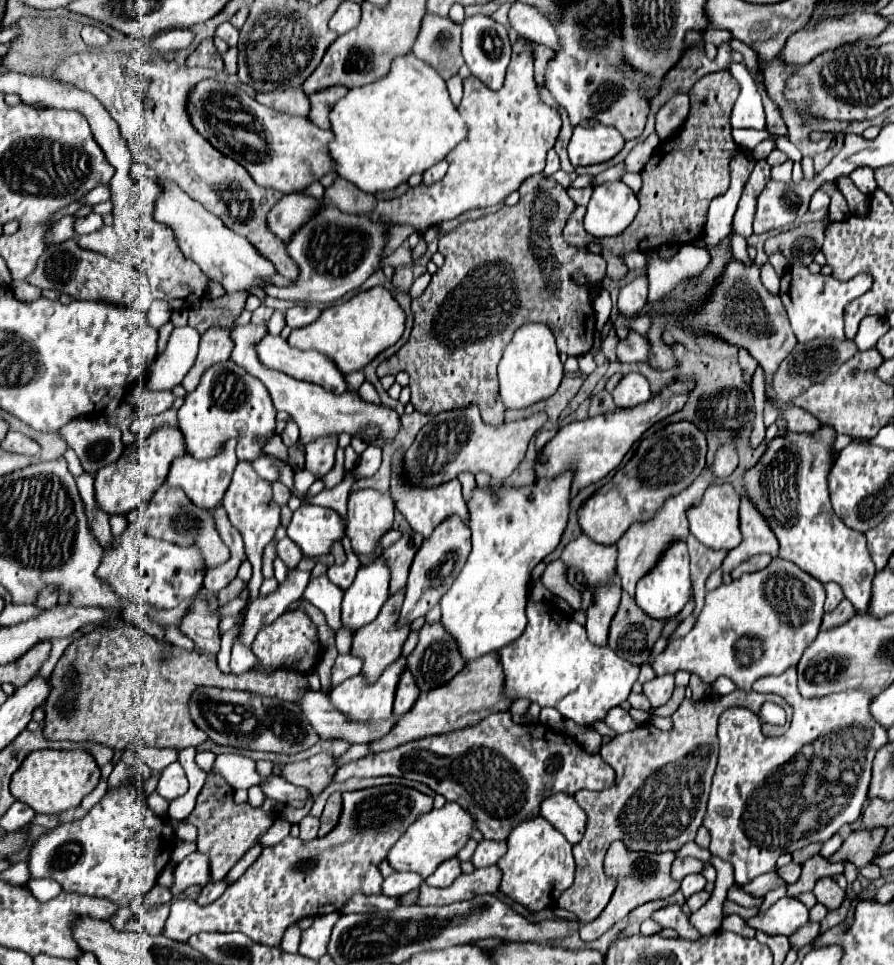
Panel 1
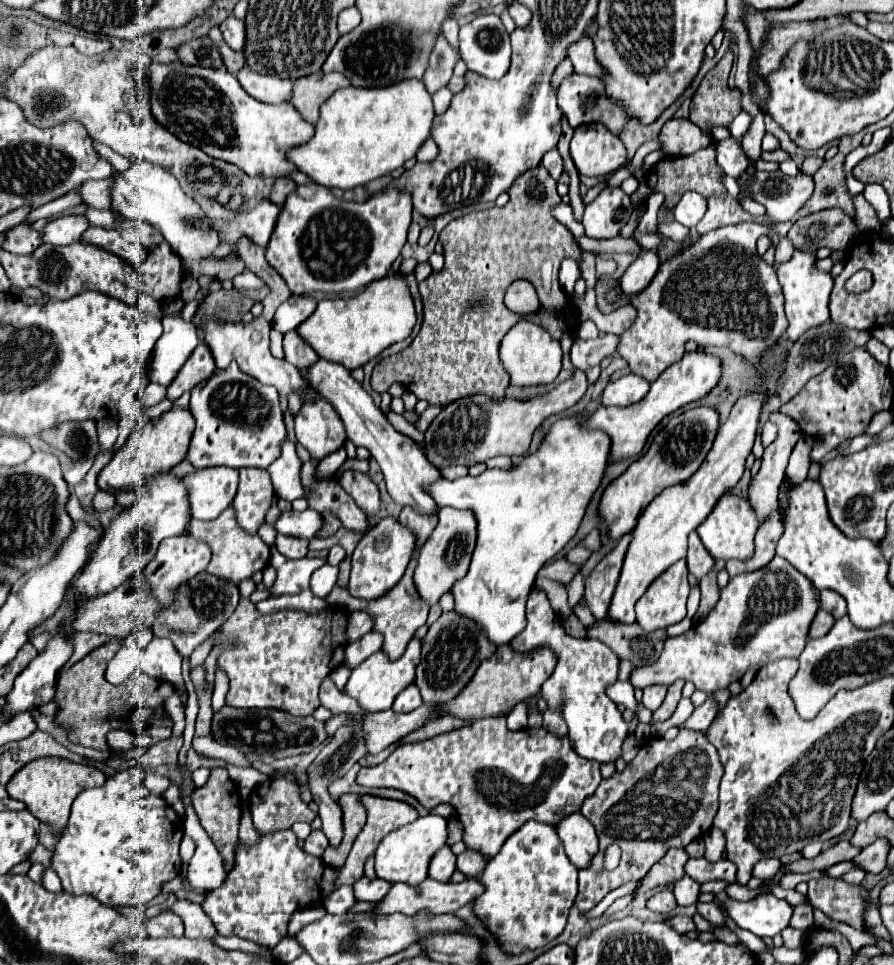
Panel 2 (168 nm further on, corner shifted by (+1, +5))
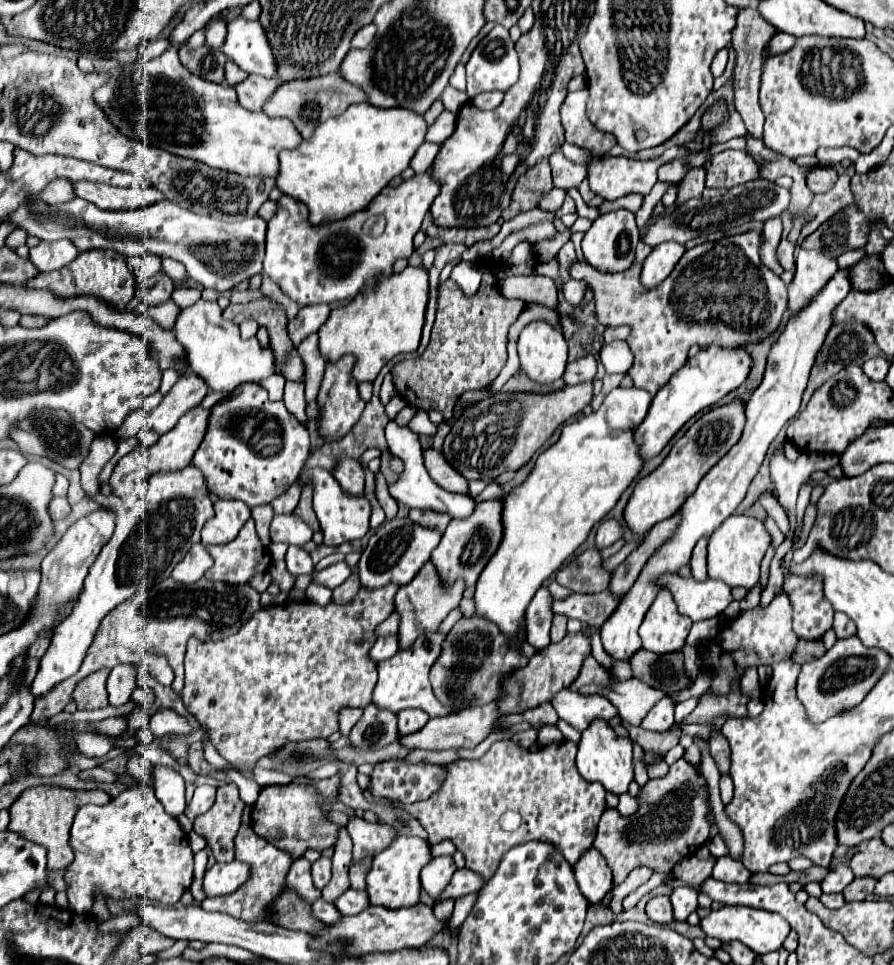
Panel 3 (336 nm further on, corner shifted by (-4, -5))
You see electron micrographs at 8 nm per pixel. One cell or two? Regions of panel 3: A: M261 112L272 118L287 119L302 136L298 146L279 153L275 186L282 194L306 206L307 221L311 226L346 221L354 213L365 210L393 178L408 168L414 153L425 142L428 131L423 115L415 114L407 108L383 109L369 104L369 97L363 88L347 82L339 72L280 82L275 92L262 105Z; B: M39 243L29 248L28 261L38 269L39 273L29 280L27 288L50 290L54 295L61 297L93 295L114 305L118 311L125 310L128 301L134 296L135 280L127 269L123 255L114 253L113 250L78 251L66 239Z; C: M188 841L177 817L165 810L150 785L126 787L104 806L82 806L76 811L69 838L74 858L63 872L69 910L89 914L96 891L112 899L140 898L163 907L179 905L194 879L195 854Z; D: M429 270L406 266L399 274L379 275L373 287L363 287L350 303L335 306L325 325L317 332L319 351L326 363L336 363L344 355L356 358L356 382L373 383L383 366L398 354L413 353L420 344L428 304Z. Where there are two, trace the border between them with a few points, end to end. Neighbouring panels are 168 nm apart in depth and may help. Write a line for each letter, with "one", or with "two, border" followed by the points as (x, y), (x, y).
A: two, border (368, 103), (363, 101), (350, 104), (341, 113), (326, 119), (308, 137), (302, 139)
B: two, border (79, 251), (60, 269), (39, 271)
C: one
D: one

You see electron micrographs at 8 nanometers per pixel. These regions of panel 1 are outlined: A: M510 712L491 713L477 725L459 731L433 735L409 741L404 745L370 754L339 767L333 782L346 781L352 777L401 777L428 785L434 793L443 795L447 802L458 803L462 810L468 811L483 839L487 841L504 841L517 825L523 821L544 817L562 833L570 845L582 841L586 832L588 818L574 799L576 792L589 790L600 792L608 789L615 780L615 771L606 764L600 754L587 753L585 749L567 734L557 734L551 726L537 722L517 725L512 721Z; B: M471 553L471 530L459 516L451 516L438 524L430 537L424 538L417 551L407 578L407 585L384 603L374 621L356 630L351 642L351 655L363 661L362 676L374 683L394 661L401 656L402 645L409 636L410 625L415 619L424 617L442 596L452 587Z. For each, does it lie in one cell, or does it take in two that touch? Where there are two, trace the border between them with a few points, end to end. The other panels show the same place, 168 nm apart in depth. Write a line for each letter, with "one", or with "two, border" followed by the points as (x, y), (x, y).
A: two, border (573, 795), (566, 792), (551, 794), (540, 806), (541, 815)
B: two, border (405, 585), (406, 589), (398, 613), (397, 623), (399, 625), (408, 624)

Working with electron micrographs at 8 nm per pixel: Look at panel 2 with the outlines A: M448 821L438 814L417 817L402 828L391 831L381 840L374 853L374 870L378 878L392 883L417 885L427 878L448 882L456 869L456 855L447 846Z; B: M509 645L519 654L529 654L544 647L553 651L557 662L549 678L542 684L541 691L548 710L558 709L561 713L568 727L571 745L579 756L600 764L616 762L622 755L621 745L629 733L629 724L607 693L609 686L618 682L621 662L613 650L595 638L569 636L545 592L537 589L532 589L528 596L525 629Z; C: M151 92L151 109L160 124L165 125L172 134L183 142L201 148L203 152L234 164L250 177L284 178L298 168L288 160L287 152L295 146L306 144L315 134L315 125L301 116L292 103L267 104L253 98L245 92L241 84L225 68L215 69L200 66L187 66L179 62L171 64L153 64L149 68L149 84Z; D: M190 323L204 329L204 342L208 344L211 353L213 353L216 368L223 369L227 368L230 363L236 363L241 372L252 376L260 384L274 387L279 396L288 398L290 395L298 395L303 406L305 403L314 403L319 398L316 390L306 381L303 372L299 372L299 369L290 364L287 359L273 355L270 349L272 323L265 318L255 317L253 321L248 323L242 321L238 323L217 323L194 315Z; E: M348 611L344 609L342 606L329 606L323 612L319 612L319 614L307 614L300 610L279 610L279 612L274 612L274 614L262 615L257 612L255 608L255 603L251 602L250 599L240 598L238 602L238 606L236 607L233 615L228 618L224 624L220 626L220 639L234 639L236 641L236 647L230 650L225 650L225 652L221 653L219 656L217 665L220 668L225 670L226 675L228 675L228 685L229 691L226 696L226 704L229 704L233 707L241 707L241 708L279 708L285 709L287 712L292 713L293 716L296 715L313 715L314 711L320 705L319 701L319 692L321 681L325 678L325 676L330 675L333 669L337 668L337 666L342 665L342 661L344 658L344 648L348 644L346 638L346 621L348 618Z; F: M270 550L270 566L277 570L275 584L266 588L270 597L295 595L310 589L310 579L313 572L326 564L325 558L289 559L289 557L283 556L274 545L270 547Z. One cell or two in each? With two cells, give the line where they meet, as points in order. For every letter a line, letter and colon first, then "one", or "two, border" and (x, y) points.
A: two, border (446, 846), (441, 847), (430, 859), (427, 871), (428, 877)
B: one
C: one
D: one
E: one
F: one

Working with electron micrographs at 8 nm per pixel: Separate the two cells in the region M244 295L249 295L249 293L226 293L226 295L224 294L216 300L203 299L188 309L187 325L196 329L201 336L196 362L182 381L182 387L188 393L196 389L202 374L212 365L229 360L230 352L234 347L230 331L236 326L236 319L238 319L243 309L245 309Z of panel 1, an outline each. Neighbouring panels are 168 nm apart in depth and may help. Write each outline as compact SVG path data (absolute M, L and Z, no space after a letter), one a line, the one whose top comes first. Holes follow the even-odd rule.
M226 293L216 300L203 299L197 302L188 309L187 325L196 329L200 336L212 328L233 330L236 319L245 309L244 295L249 293Z
M212 328L202 334L197 359L182 381L182 387L188 393L199 385L202 374L212 365L227 361L234 344L227 329Z

